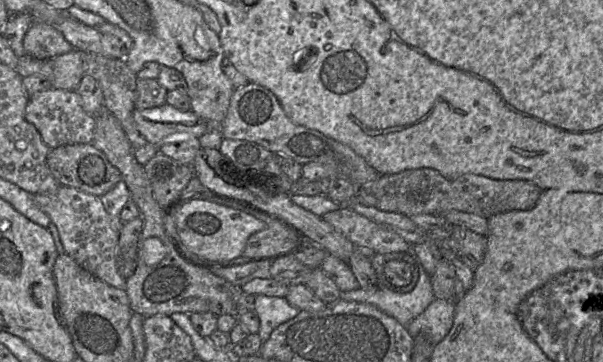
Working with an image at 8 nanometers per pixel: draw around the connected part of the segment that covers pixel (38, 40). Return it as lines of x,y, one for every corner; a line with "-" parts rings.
34,22
24,36
25,54
37,59
53,59
70,52
74,47
64,35
53,25

